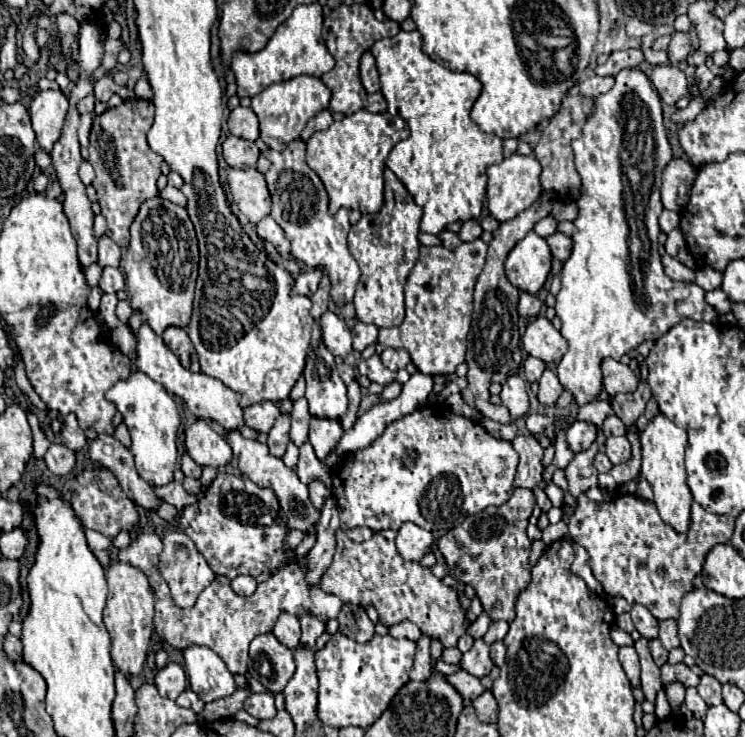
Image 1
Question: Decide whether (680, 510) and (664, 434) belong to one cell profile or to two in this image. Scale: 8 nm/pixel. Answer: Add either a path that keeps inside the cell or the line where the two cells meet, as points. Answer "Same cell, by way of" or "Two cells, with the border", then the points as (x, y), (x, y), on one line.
Same cell, by way of (682, 504)

